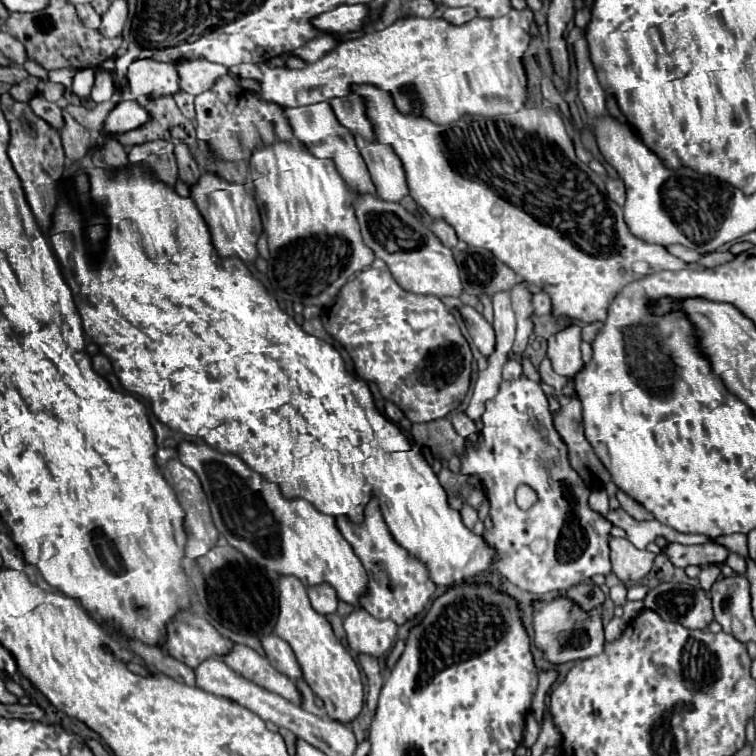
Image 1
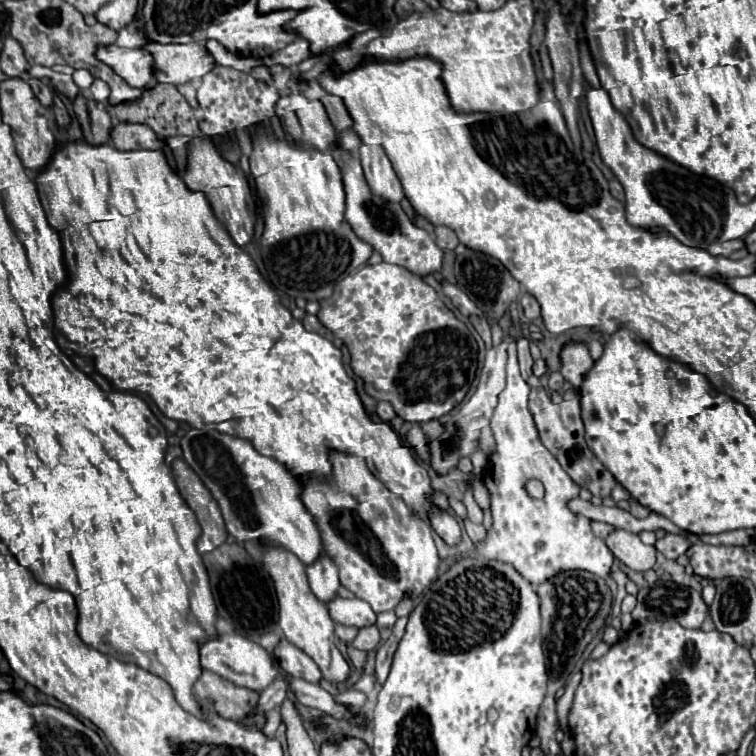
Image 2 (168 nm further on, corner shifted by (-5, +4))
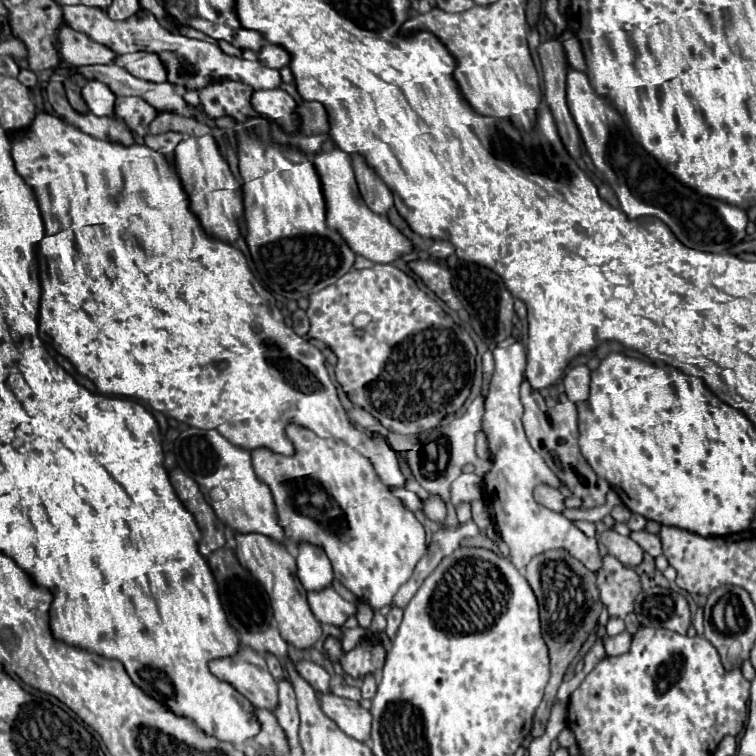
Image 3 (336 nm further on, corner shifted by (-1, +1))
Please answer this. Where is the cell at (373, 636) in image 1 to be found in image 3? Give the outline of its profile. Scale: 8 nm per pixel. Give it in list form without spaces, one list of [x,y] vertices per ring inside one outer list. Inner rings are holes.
[[[326,588],[324,592],[308,592],[308,604],[316,620],[338,628],[358,612],[358,602],[346,602],[332,588]]]

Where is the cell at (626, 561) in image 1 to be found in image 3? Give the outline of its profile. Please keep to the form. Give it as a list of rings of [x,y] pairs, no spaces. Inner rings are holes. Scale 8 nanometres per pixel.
[[[606,530],[600,534],[600,544],[606,548],[606,552],[614,558],[618,558],[624,566],[638,566],[642,564],[644,558],[644,550],[628,536],[620,536],[614,530]]]

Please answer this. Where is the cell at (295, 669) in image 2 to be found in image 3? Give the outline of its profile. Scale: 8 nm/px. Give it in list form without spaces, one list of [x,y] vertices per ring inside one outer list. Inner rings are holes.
[[[300,660],[300,662],[296,662],[296,672],[298,672],[316,692],[322,692],[322,694],[330,692],[330,688],[328,688],[330,676],[328,676],[328,672],[326,672],[322,666],[318,666],[318,664],[314,664],[314,662],[308,662],[308,660]]]

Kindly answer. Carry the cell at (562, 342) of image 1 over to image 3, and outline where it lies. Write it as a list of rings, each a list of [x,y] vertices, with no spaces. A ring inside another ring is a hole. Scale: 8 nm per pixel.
[[[584,364],[574,366],[564,376],[566,396],[572,402],[580,402],[580,400],[586,400],[588,398],[588,384],[590,384],[590,368],[584,366]]]

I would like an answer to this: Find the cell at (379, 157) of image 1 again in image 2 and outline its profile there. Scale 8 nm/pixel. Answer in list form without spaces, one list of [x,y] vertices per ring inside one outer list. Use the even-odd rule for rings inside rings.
[[[360,147],[360,161],[364,169],[364,177],[378,197],[384,197],[390,203],[400,203],[404,199],[402,183],[398,175],[392,169],[392,163],[388,161],[382,147]]]

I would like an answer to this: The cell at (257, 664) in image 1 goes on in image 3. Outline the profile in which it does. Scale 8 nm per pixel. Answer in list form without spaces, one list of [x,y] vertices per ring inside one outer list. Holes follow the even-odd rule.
[[[316,694],[322,712],[338,724],[340,730],[344,730],[348,736],[366,742],[370,738],[370,712],[364,710],[358,702],[340,698],[334,694]]]

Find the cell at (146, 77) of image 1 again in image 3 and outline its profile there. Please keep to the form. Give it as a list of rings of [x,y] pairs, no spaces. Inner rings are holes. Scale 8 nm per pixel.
[[[70,26],[58,32],[60,54],[70,66],[92,66],[92,64],[114,64],[118,54],[104,44],[90,40],[90,36],[72,30]]]

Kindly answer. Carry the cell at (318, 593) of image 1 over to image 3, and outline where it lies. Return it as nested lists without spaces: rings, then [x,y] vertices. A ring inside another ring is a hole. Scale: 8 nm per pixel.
[[[314,544],[298,546],[298,580],[308,592],[320,592],[332,586],[334,574],[326,552]]]

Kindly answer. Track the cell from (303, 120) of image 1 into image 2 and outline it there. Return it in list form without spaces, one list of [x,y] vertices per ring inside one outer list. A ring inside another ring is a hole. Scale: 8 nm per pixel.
[[[290,93],[278,99],[276,103],[276,115],[282,115],[282,111],[296,111],[300,125],[304,129],[304,141],[318,147],[320,151],[336,147],[336,131],[332,129],[332,123],[328,121],[326,109],[320,101],[310,101],[300,93]]]

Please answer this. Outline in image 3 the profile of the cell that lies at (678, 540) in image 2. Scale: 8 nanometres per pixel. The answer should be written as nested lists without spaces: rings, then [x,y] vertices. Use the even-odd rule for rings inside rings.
[[[640,530],[640,532],[632,532],[632,540],[636,540],[642,546],[642,550],[654,558],[662,554],[662,542],[660,542],[660,536],[656,536],[656,534]]]

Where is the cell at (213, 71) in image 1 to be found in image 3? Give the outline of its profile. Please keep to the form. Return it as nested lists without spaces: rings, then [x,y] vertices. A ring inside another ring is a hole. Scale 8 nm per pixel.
[[[134,52],[124,54],[120,60],[116,60],[118,66],[126,68],[132,76],[148,80],[148,82],[168,82],[168,72],[164,62],[154,52]]]

